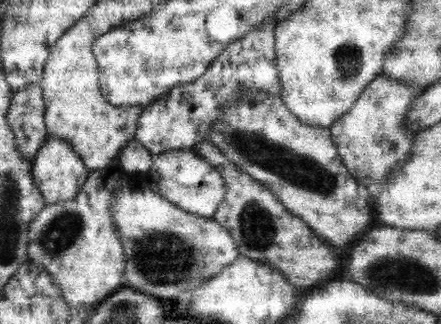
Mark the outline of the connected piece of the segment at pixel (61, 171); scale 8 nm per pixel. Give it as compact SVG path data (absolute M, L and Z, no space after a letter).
M49 135L43 142L31 163L33 180L35 180L37 188L41 190L46 203L69 201L85 184L89 169L66 139L57 139L57 136Z

